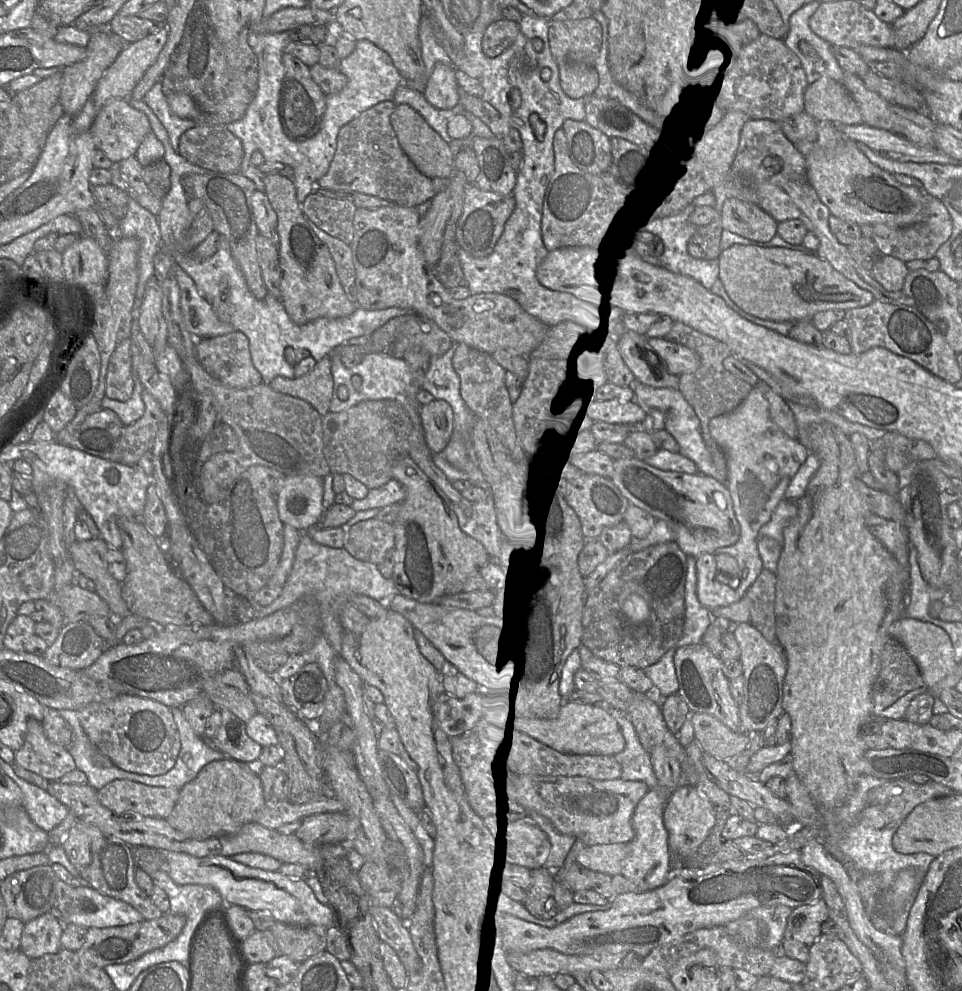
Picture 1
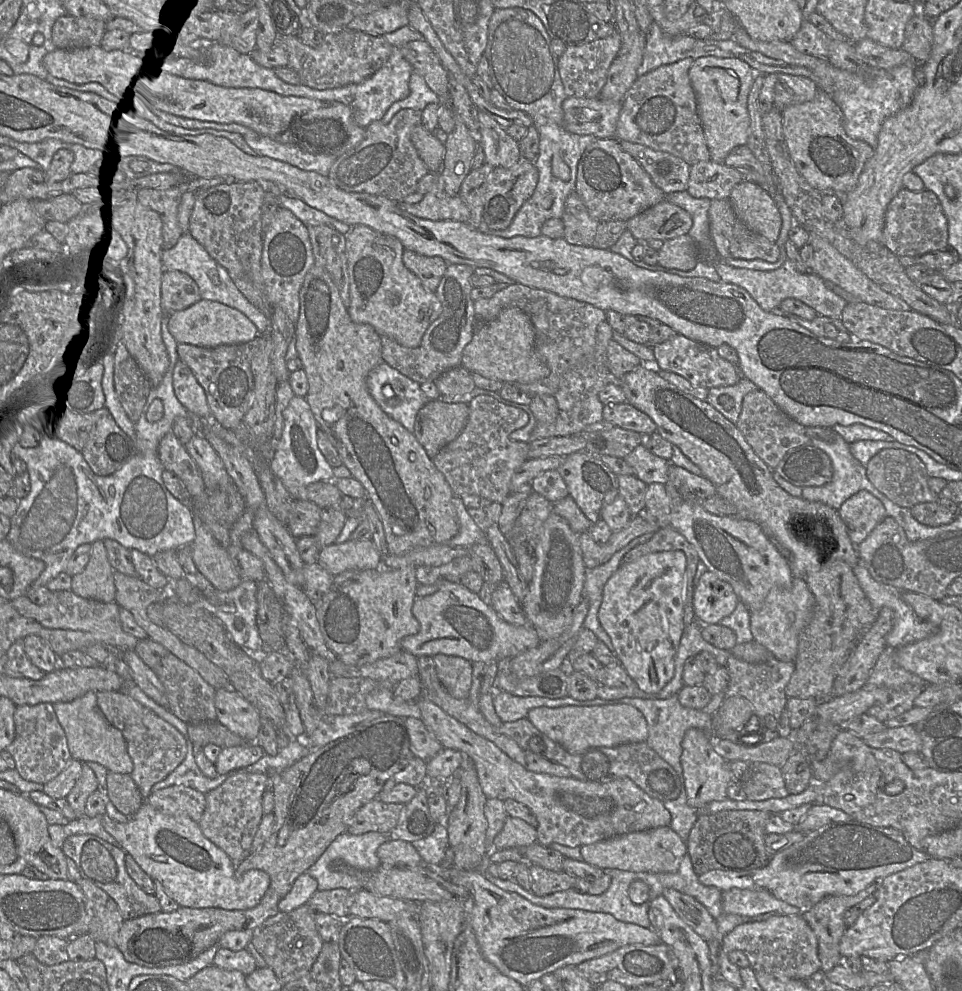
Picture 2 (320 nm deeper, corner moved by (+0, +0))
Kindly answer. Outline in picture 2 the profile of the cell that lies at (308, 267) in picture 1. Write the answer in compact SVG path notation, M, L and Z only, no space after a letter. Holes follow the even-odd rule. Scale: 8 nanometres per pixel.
M314 265L306 274L303 281L302 287L299 292L300 311L299 318L295 324L295 338L296 338L296 349L298 351L298 358L303 364L303 369L306 373L309 390L306 395L306 400L310 405L311 411L316 419L319 428L321 428L328 436L331 443L337 449L343 465L345 465L351 473L351 477L360 482L366 491L366 497L372 502L384 529L385 540L387 542L388 553L390 555L403 555L414 548L427 546L430 544L445 543L454 538L459 532L459 521L457 513L454 507L454 494L448 482L446 481L443 474L436 468L424 447L418 442L414 433L409 432L403 425L392 419L387 415L377 402L373 399L369 393L366 379L370 371L376 368L380 363L383 362L382 358L382 347L381 347L381 336L376 330L369 324L357 324L350 318L348 309L344 306L339 290L333 283L328 272Z

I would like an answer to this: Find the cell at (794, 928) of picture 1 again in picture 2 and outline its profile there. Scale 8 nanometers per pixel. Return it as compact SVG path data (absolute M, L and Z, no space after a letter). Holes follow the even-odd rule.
M876 881L855 895L826 896L808 910L802 910L802 916L814 931L818 940L818 957L821 971L828 972L842 959L839 951L840 940L847 929L844 923L846 911L864 898L873 895L880 881Z

